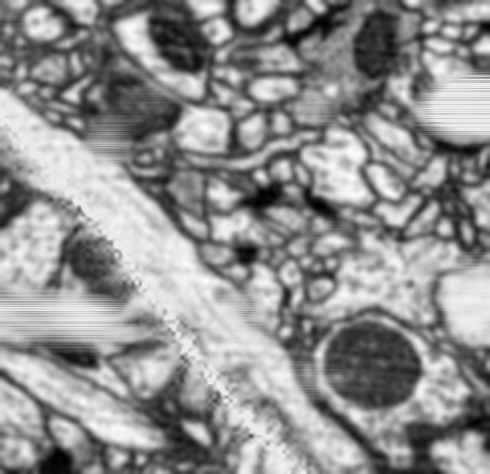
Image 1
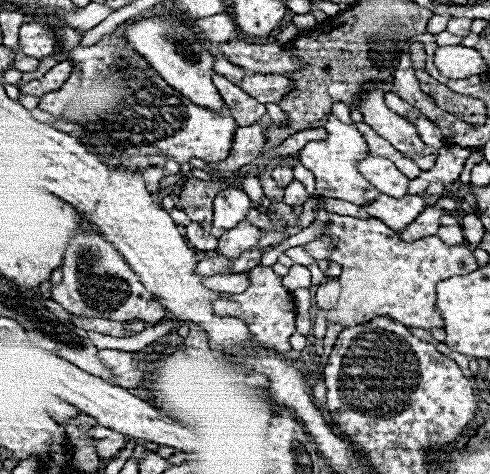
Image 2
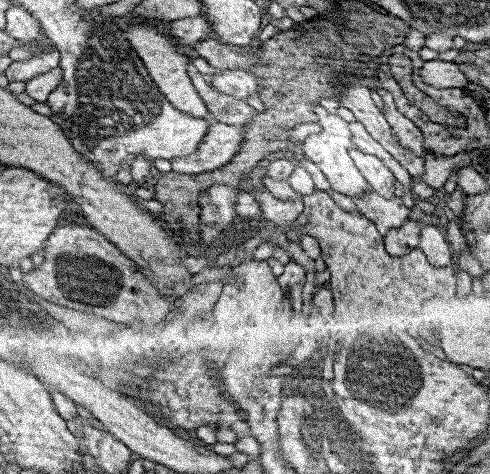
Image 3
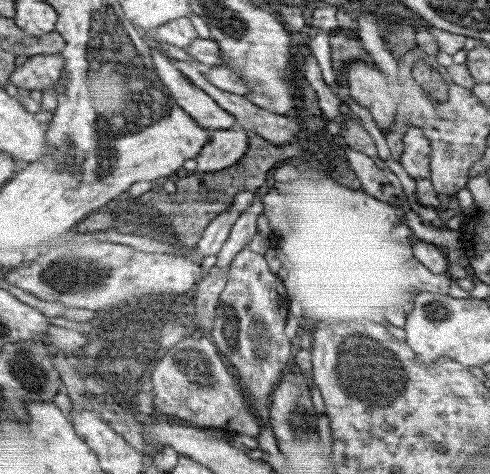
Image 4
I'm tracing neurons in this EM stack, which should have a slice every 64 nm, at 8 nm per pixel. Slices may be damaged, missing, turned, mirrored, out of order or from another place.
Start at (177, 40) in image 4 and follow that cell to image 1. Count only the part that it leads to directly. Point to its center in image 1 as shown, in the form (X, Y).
(218, 30)

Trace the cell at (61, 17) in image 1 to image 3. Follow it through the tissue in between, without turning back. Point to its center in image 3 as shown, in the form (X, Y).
(20, 24)

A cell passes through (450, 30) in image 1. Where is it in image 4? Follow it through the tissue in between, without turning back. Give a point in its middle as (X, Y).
(446, 42)

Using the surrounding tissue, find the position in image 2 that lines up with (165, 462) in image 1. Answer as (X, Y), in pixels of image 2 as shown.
(156, 444)

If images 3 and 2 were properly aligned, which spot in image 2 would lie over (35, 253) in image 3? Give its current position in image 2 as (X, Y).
(55, 266)

